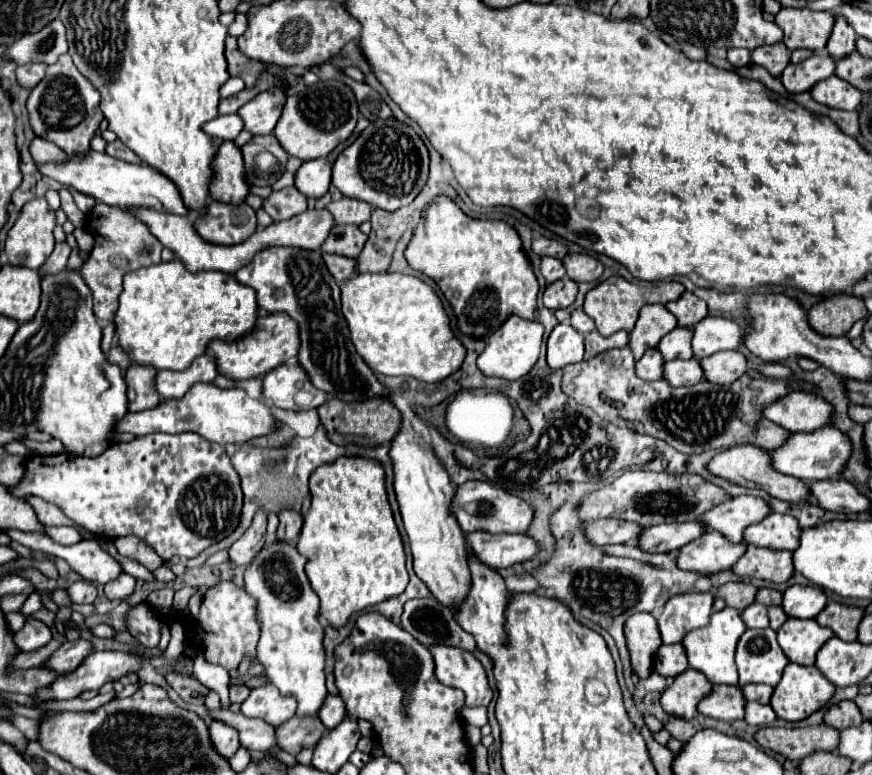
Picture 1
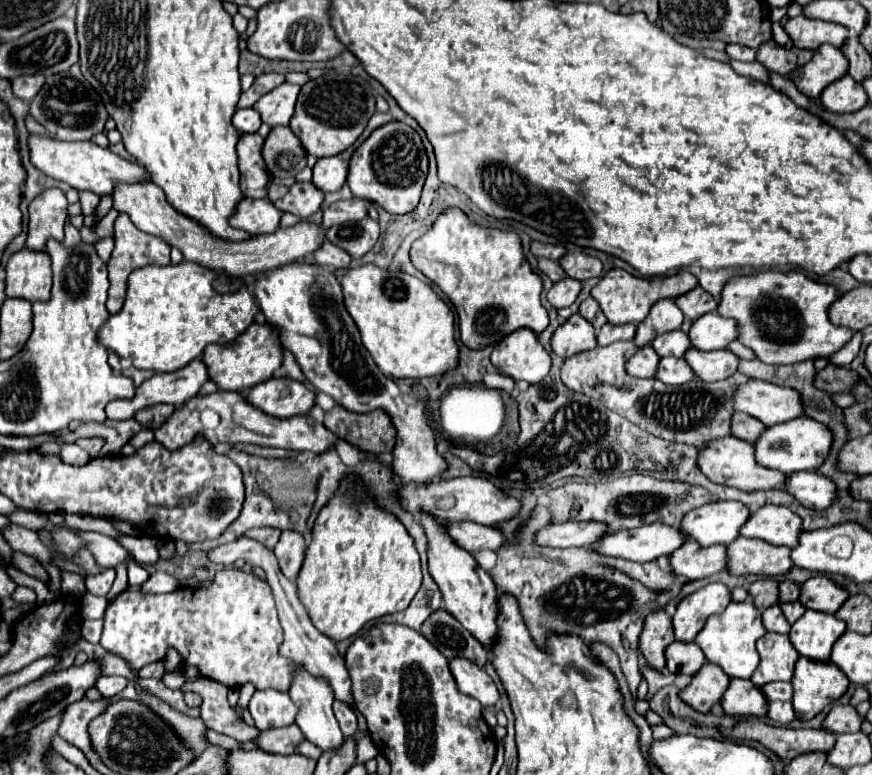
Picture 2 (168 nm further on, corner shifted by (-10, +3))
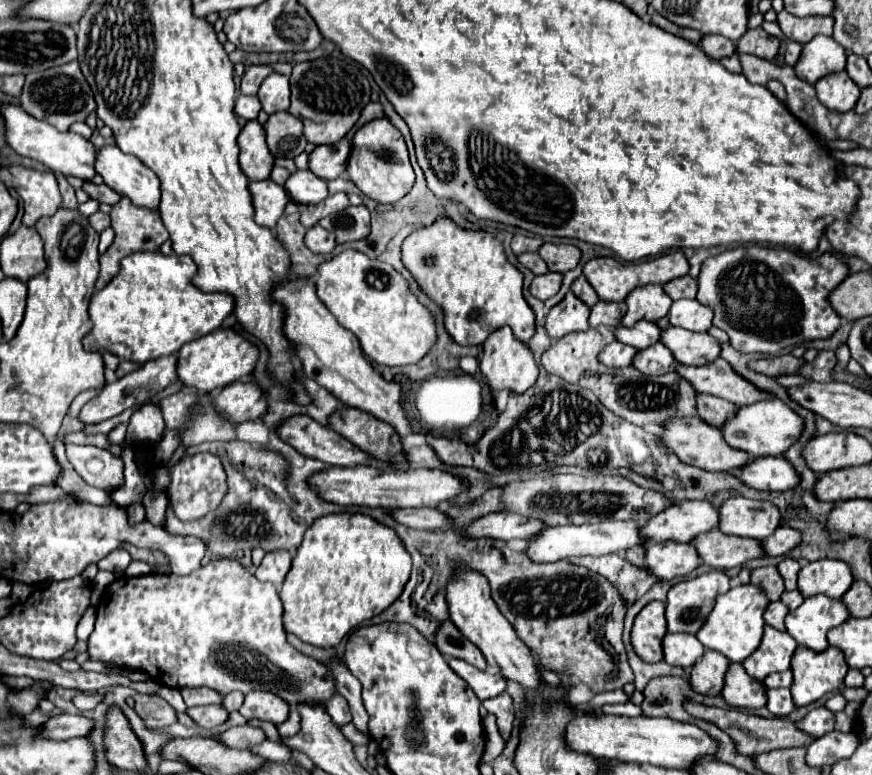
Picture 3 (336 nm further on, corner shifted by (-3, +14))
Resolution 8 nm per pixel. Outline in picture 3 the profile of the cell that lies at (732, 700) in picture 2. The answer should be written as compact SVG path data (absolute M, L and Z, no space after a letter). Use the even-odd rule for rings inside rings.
M731 663L725 675L725 687L721 691L723 699L733 707L763 707L767 703L765 685L751 679L741 663Z

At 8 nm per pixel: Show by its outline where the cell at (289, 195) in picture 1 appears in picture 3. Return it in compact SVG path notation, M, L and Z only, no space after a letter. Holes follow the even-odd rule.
M295 171L283 185L287 197L295 203L311 205L327 197L327 183L311 171Z

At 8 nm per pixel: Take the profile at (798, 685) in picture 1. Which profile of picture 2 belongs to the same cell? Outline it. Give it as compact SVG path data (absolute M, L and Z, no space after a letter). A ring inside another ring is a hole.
M798 658L792 686L794 686L794 710L798 720L812 720L820 714L828 704L838 700L850 680L836 664L830 662L814 662L806 658Z

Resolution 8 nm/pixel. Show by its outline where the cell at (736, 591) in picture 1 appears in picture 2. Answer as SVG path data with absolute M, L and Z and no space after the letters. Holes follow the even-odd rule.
M764 578L764 580L756 580L750 584L748 594L754 600L754 606L758 610L770 608L774 604L778 604L778 580L774 578Z

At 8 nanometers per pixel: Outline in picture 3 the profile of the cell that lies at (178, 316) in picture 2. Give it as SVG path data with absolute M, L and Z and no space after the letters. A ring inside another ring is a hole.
M137 251L121 259L121 269L115 279L101 291L97 291L89 303L89 317L93 329L83 339L87 351L111 351L119 359L129 359L135 363L147 363L179 351L185 343L199 339L223 325L223 321L233 313L235 301L227 293L205 293L191 285L197 273L197 265L189 255L163 255L159 251Z

